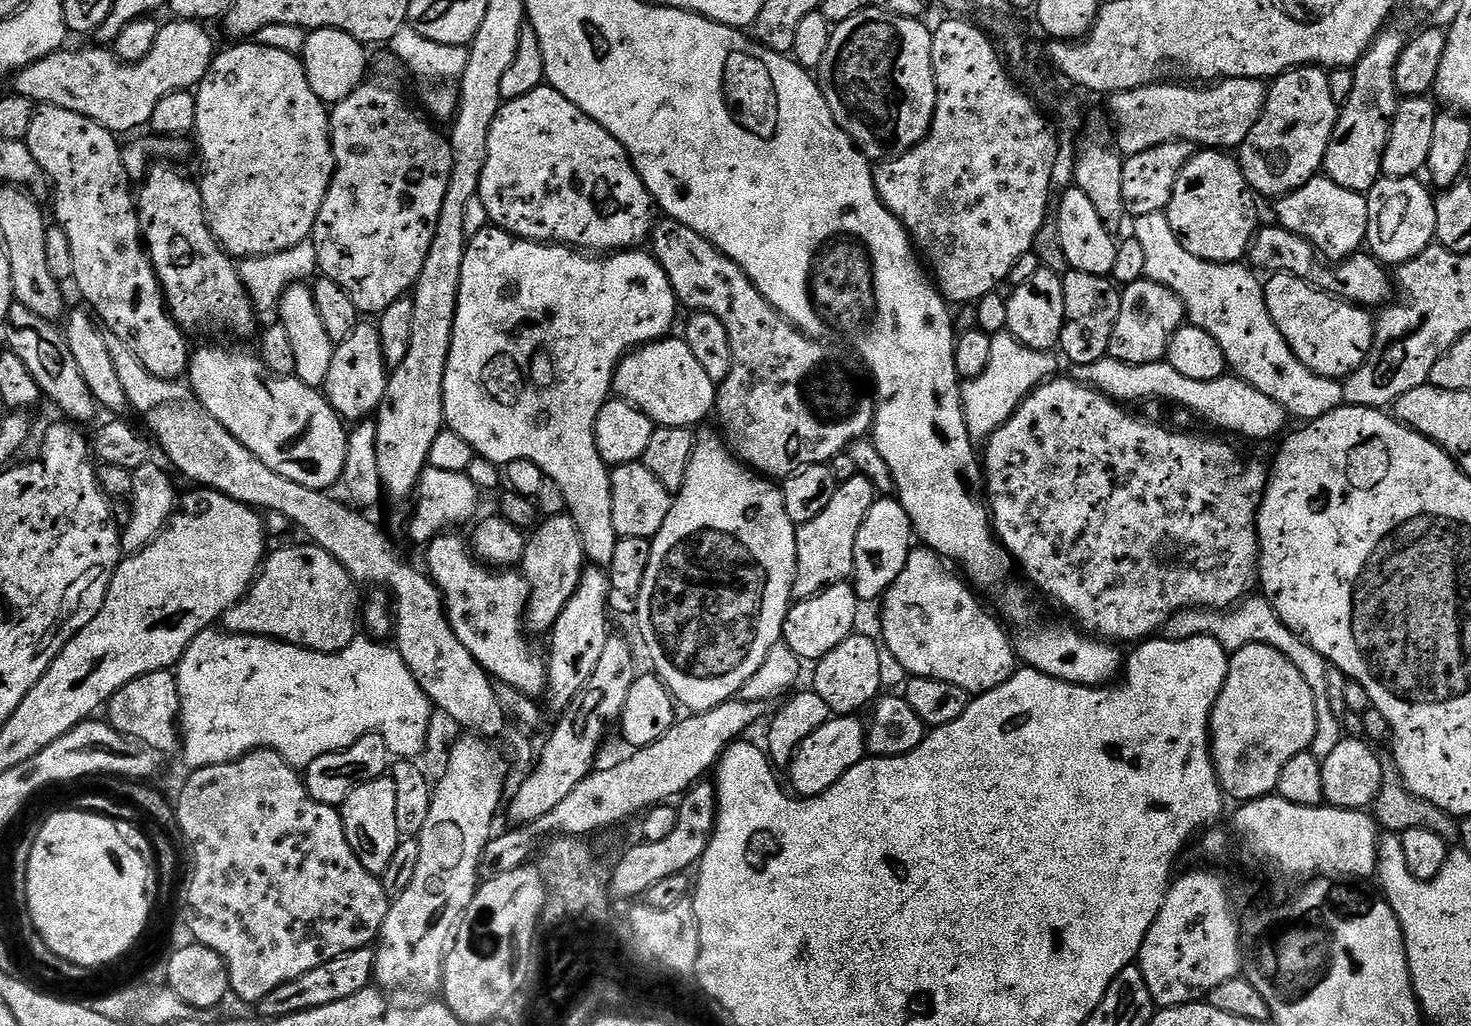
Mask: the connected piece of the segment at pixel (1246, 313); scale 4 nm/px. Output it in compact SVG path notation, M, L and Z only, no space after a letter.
M1164 212L1142 214L1135 217L1131 223L1131 235L1142 245L1142 255L1146 257L1145 277L1178 294L1178 298L1184 304L1187 323L1206 330L1206 334L1210 334L1210 338L1214 338L1214 342L1222 346L1222 354L1235 375L1250 382L1254 390L1262 390L1262 394L1274 398L1278 406L1288 411L1289 417L1296 419L1297 416L1300 422L1322 418L1344 404L1343 383L1326 378L1322 374L1314 374L1314 370L1302 366L1294 350L1290 350L1286 338L1282 338L1282 330L1278 330L1278 326L1274 326L1274 318L1270 318L1270 310L1264 297L1264 284L1259 280L1261 277L1247 263L1206 262L1202 258L1197 258L1195 254L1190 254L1190 250L1186 250L1186 246L1180 244L1180 239L1174 234Z

